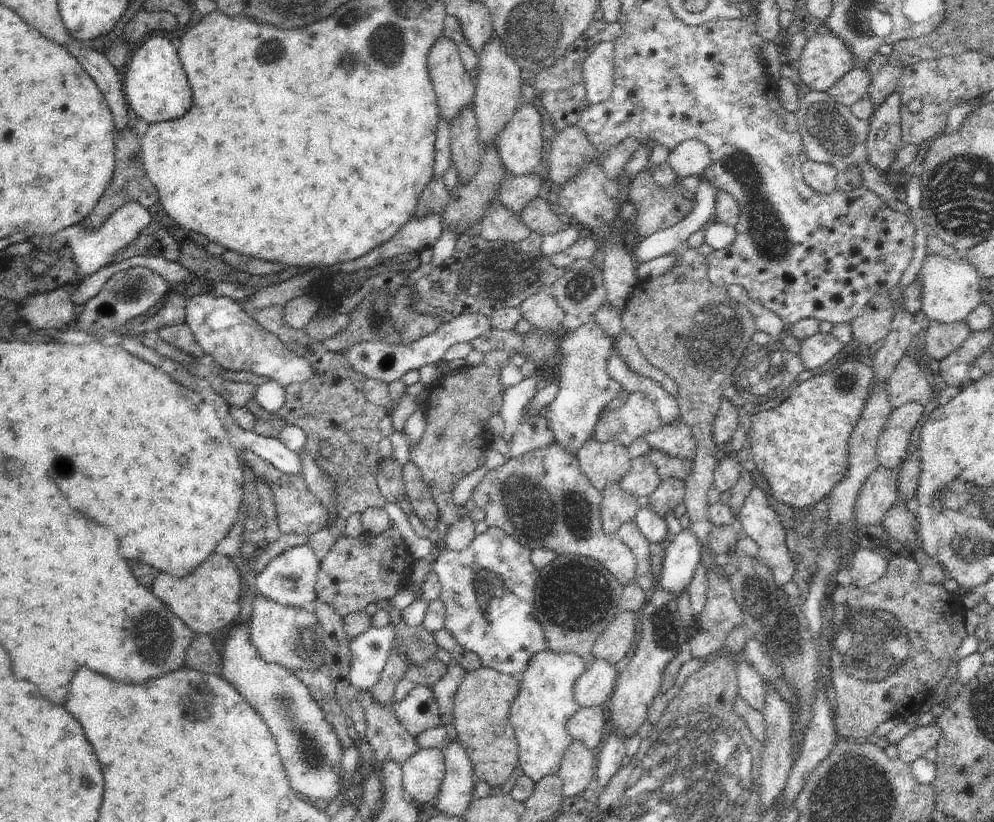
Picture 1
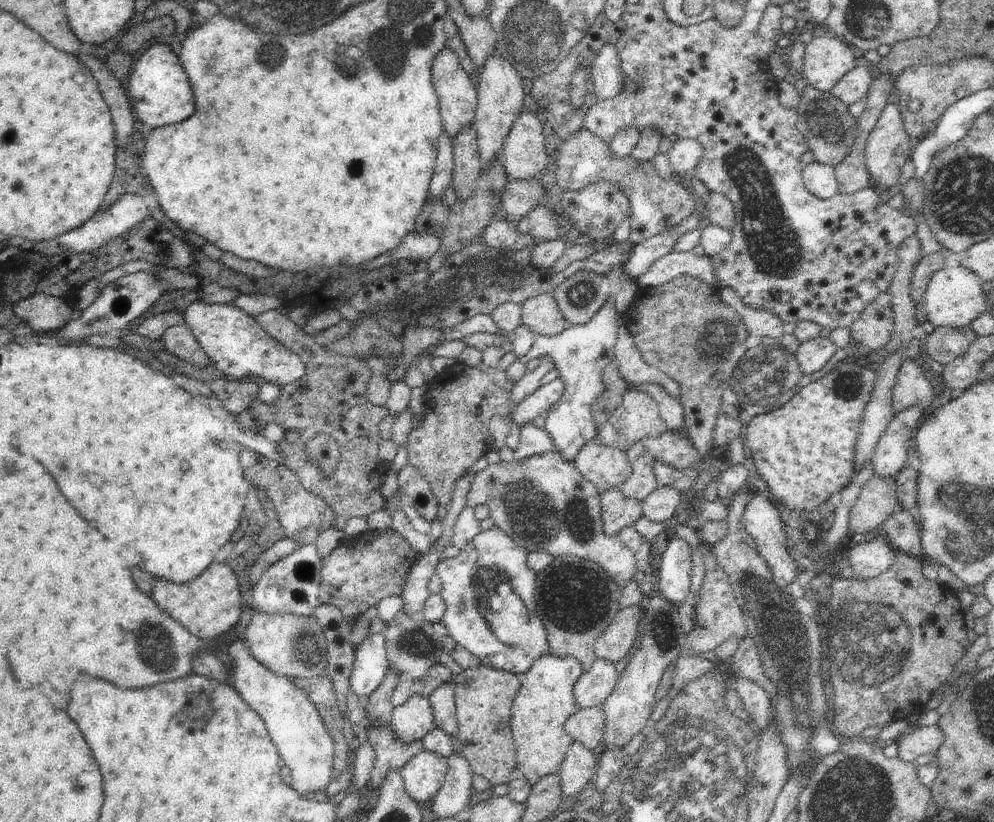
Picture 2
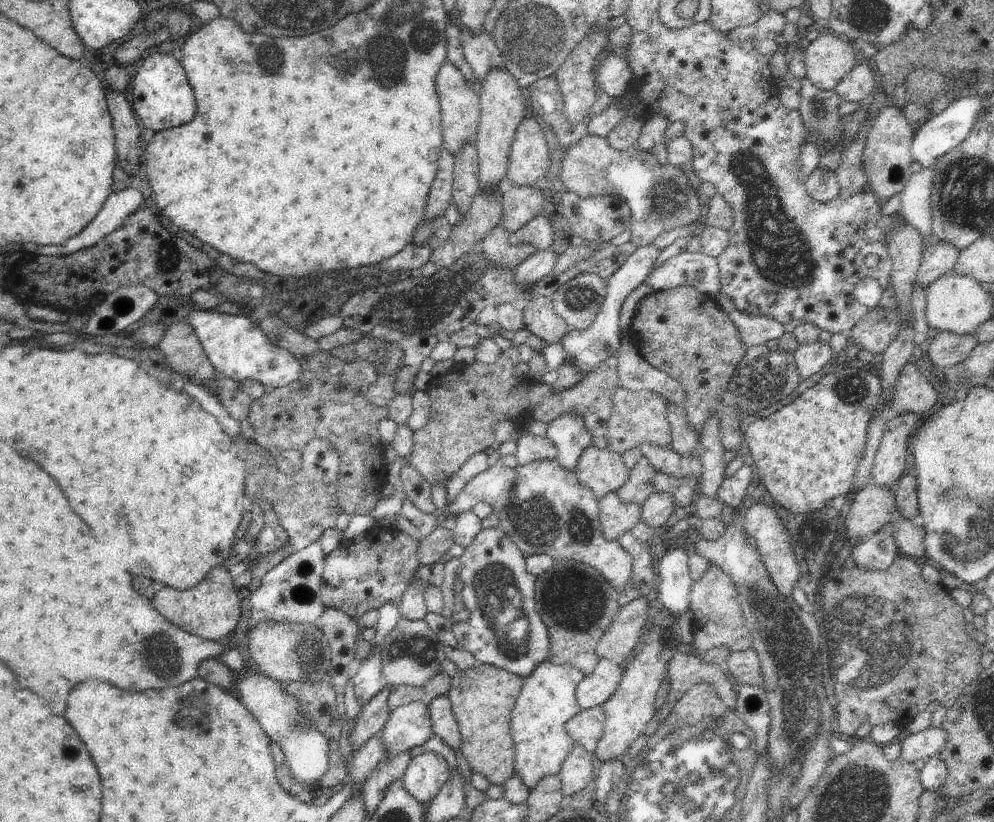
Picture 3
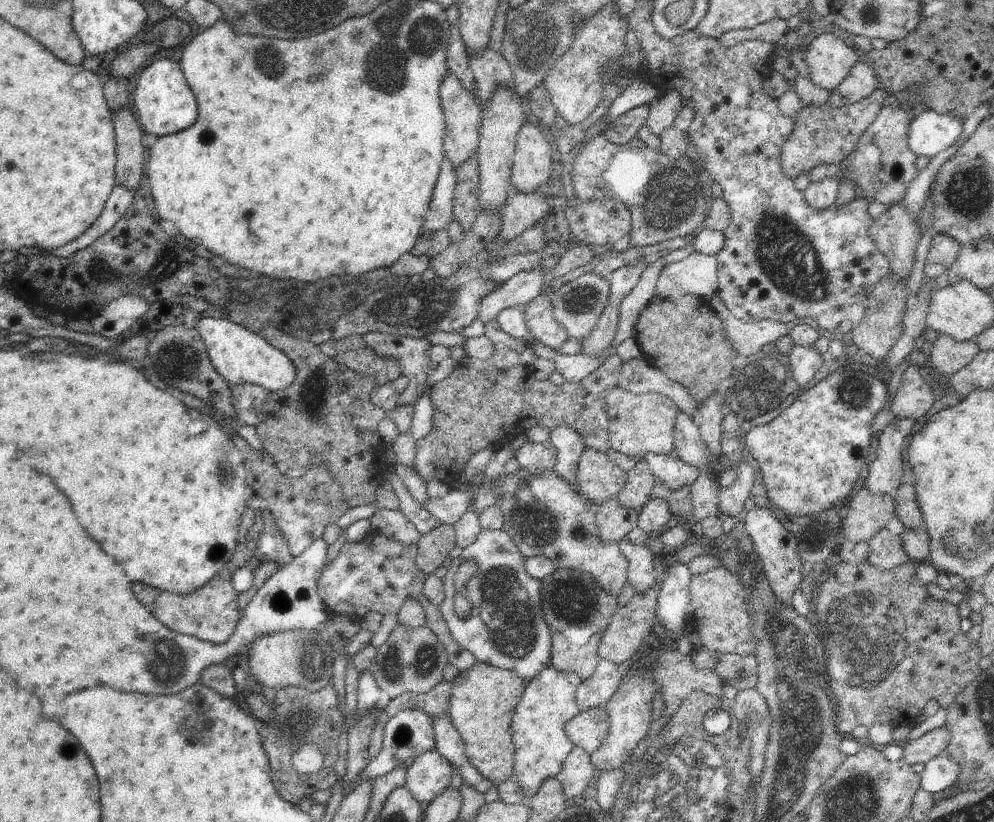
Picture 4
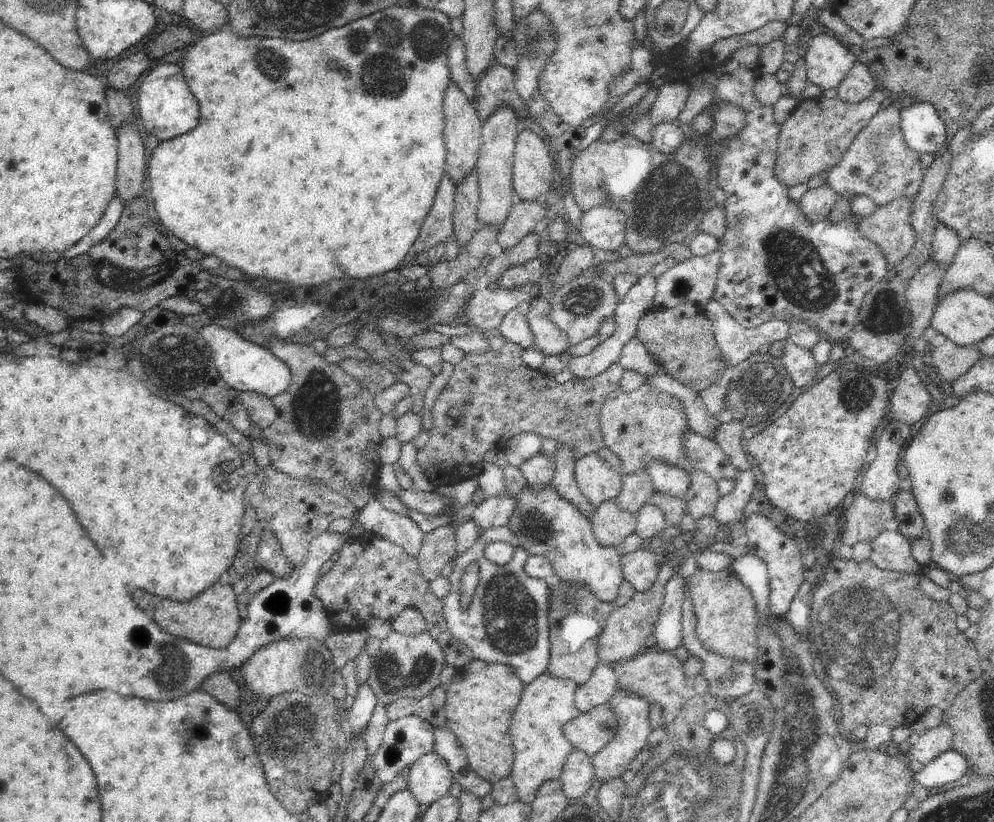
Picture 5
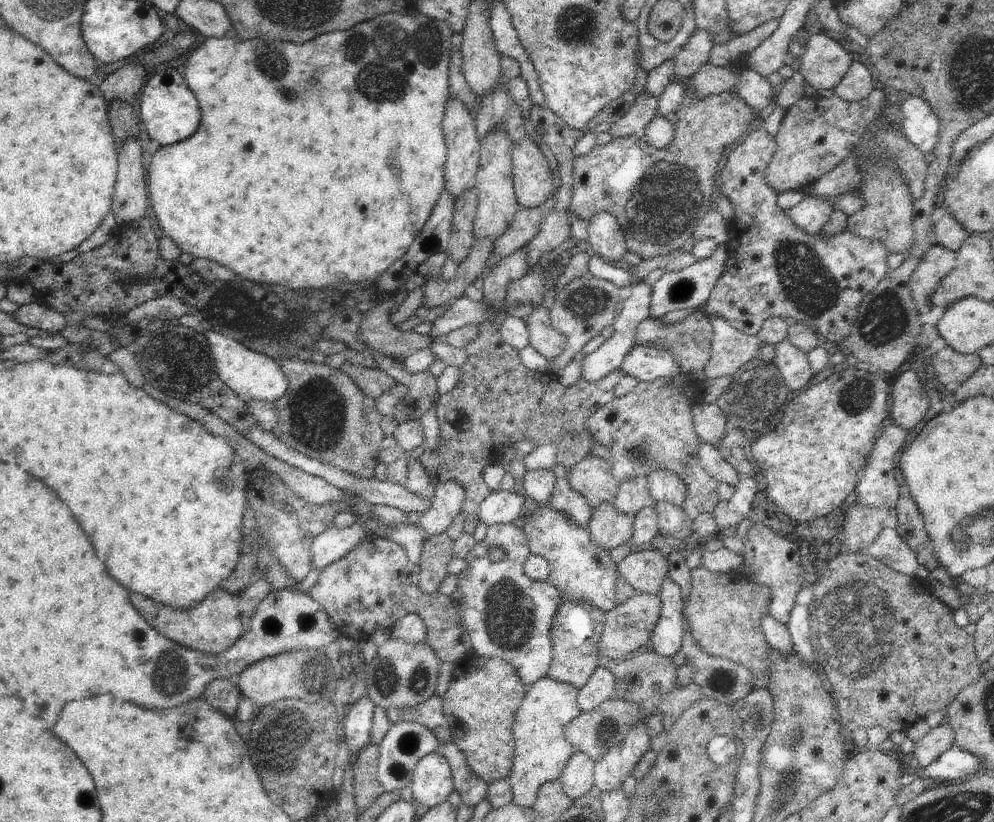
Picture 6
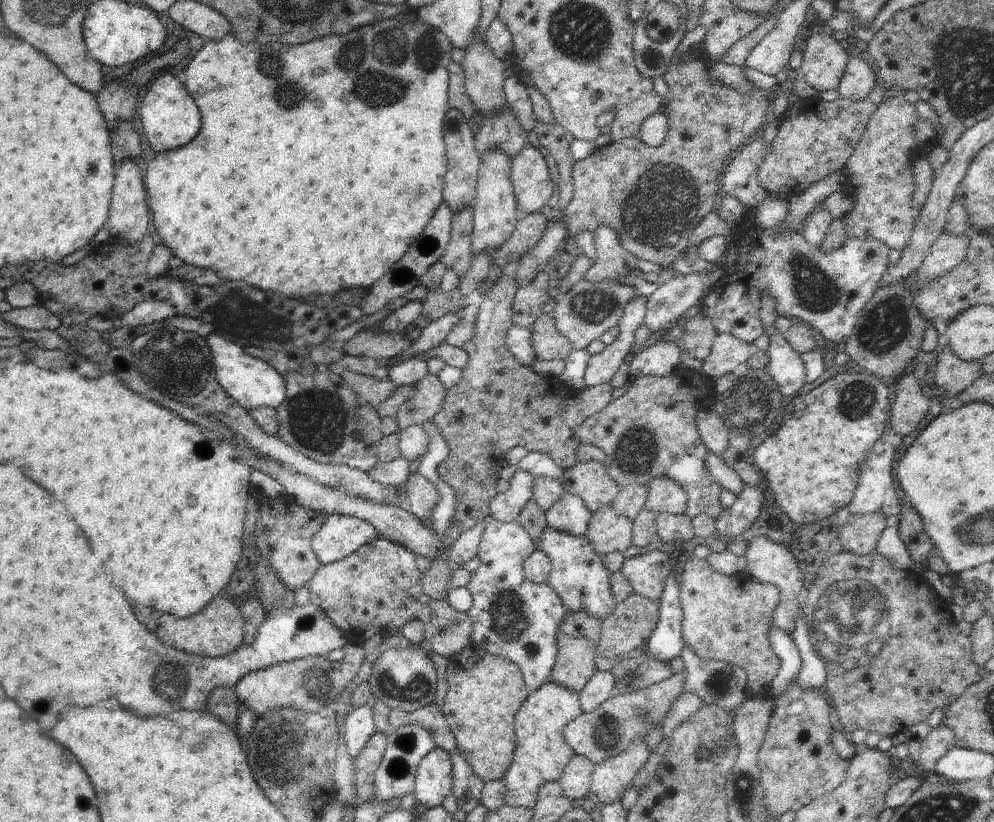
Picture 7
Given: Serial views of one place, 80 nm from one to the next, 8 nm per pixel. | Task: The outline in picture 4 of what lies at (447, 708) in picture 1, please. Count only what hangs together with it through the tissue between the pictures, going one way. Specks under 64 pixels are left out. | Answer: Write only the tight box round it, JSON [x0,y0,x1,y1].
[432,713,493,795]

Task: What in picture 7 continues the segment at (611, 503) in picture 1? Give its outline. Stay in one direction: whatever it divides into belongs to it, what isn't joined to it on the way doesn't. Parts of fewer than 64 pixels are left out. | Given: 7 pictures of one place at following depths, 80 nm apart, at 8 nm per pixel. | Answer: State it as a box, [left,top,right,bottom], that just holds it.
[586,506,633,558]

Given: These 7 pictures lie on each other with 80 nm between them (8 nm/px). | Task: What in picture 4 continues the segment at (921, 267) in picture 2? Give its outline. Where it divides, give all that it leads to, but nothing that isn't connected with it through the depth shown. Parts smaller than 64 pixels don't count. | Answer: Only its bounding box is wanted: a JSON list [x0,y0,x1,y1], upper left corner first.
[924,232,962,279]

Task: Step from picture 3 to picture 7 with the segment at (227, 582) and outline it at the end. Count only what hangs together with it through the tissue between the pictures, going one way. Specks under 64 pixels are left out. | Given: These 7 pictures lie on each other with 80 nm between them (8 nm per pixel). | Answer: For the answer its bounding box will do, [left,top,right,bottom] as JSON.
[156,595,246,658]

